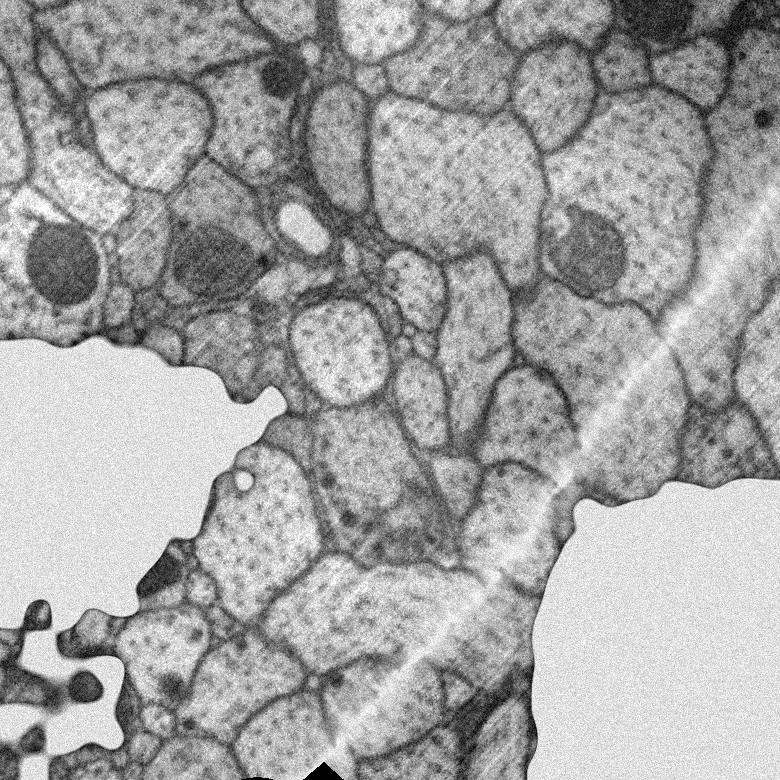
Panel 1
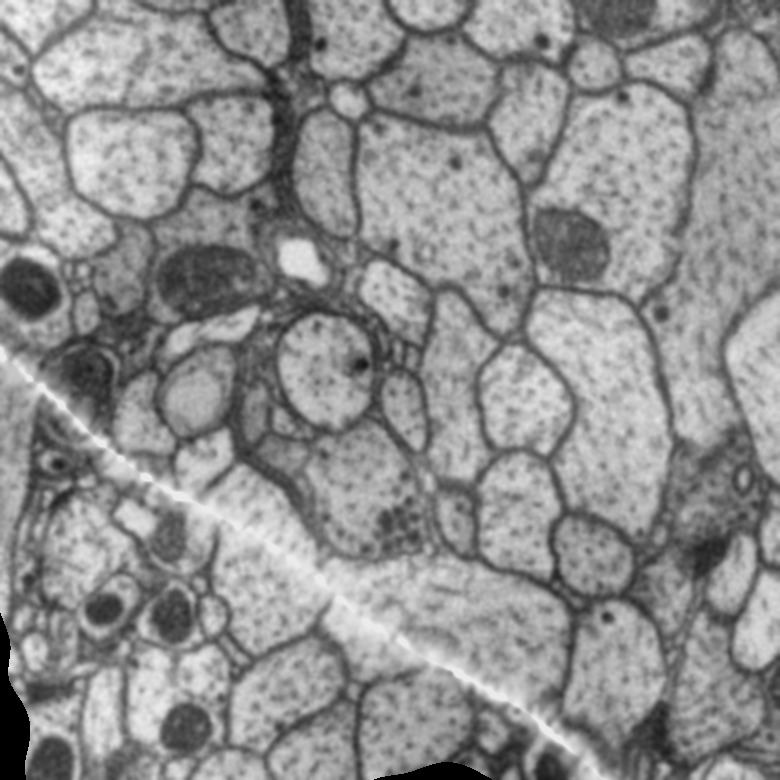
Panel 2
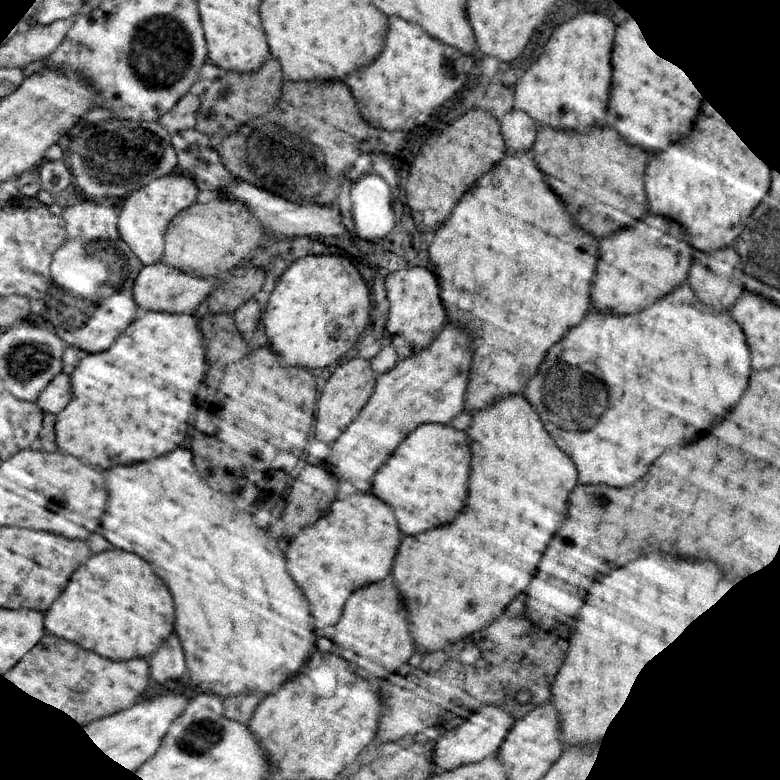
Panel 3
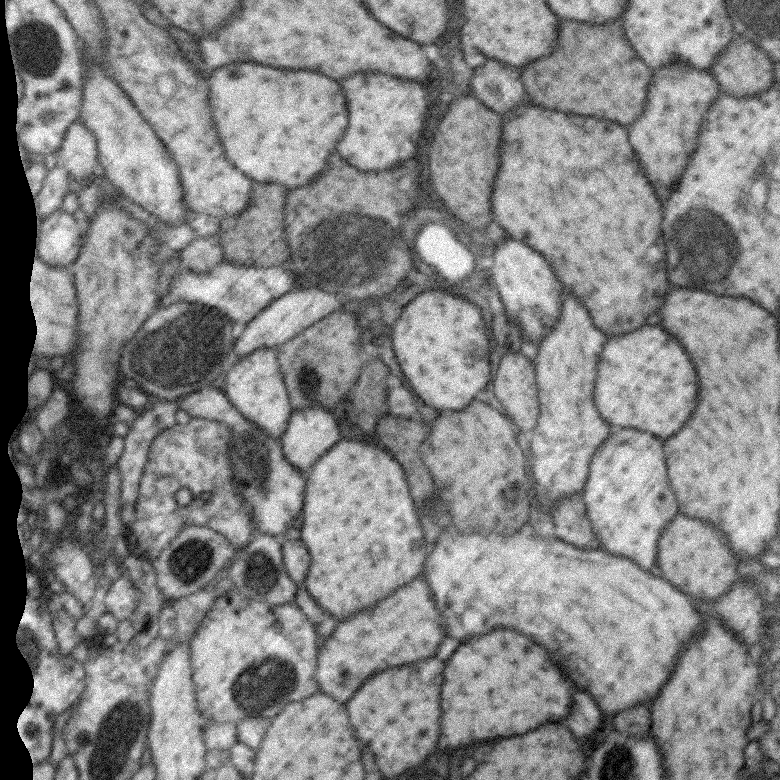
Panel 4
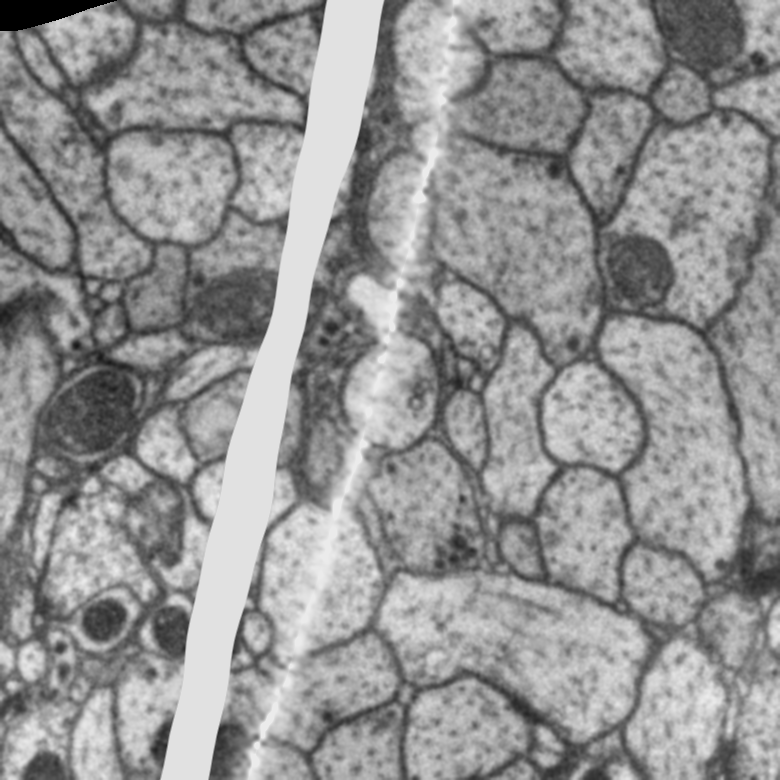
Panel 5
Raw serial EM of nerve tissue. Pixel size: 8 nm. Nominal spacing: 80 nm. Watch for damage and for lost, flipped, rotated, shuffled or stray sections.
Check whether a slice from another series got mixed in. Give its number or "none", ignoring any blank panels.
none

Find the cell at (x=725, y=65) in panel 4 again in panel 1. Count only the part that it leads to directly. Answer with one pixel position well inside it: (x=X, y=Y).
(x=622, y=64)

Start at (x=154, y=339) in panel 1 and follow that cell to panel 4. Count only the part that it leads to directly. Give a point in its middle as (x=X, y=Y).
(x=254, y=385)

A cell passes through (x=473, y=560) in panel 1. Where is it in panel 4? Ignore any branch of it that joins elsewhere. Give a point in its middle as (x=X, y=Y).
(x=629, y=500)

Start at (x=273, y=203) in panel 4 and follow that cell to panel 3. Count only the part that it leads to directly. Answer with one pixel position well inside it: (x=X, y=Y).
(x=231, y=100)

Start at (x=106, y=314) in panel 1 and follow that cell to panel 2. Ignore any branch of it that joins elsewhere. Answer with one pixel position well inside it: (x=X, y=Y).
(x=88, y=317)

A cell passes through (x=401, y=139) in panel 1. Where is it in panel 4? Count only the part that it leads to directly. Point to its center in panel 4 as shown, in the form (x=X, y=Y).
(x=594, y=216)

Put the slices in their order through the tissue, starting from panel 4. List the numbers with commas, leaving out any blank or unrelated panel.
4, 5, 2, 3, 1

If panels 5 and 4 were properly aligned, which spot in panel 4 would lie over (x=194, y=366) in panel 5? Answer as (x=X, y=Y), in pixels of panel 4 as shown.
(x=286, y=305)

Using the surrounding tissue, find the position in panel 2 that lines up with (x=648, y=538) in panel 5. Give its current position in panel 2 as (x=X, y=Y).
(x=579, y=515)

